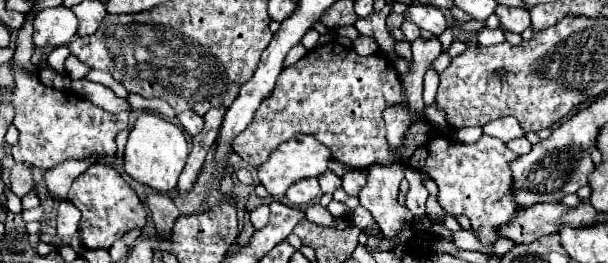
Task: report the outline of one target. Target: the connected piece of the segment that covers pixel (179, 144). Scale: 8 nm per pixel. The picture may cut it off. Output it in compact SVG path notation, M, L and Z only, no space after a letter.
M141 113L137 119L133 131L129 133L127 145L125 145L125 157L123 157L123 169L125 173L135 179L137 183L153 189L153 191L173 191L177 187L177 179L183 171L183 165L189 155L189 145L185 139L185 133L175 123L163 121L159 115L153 113Z

